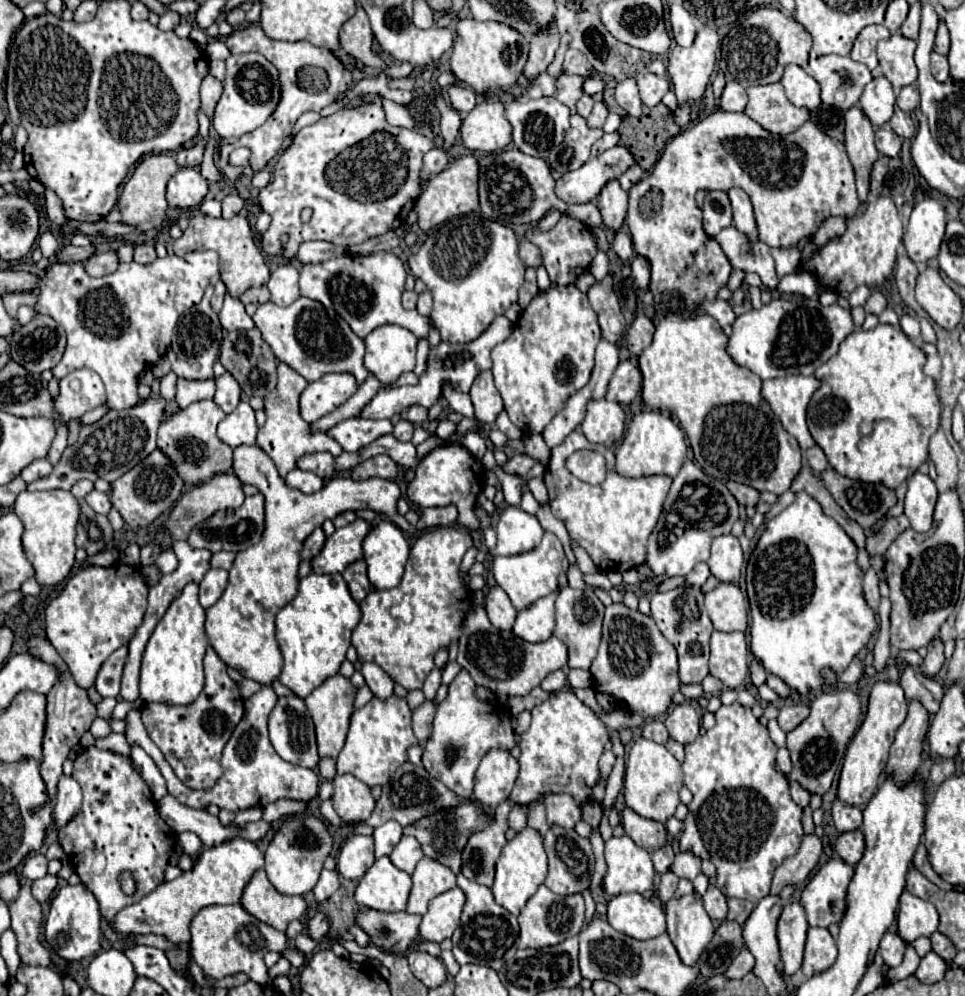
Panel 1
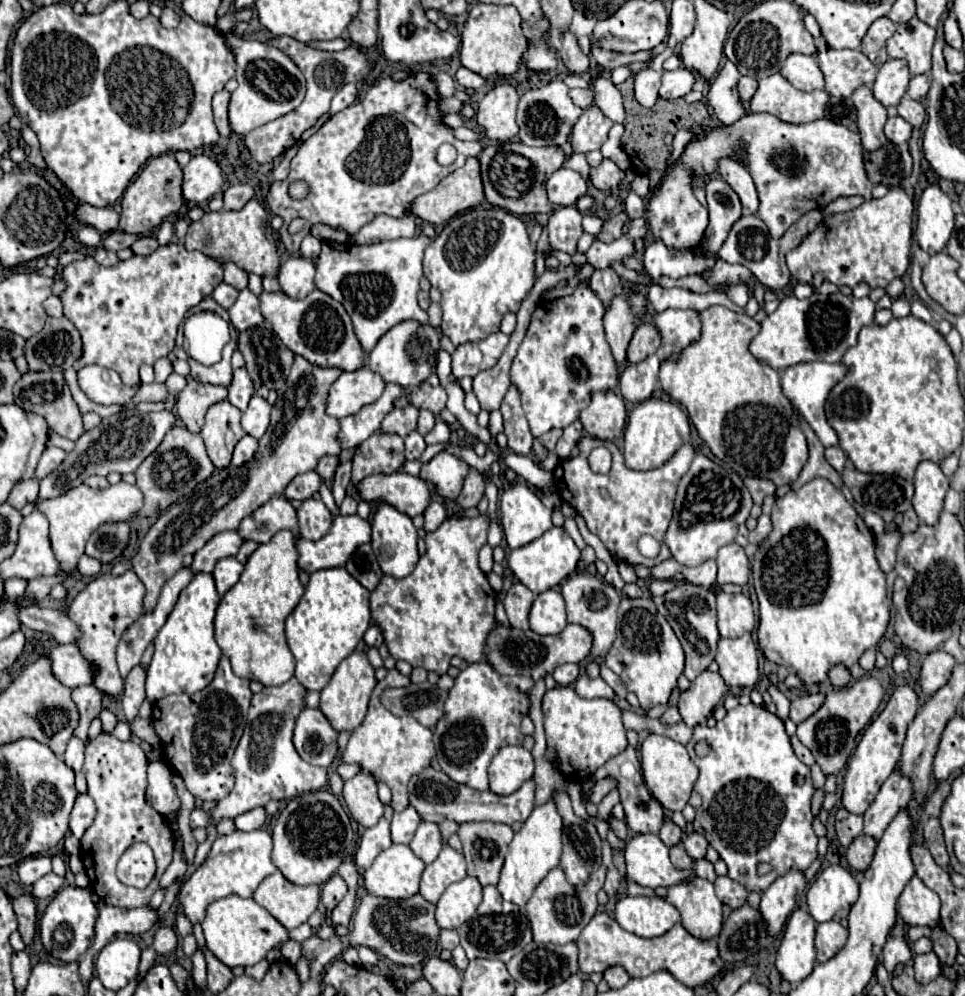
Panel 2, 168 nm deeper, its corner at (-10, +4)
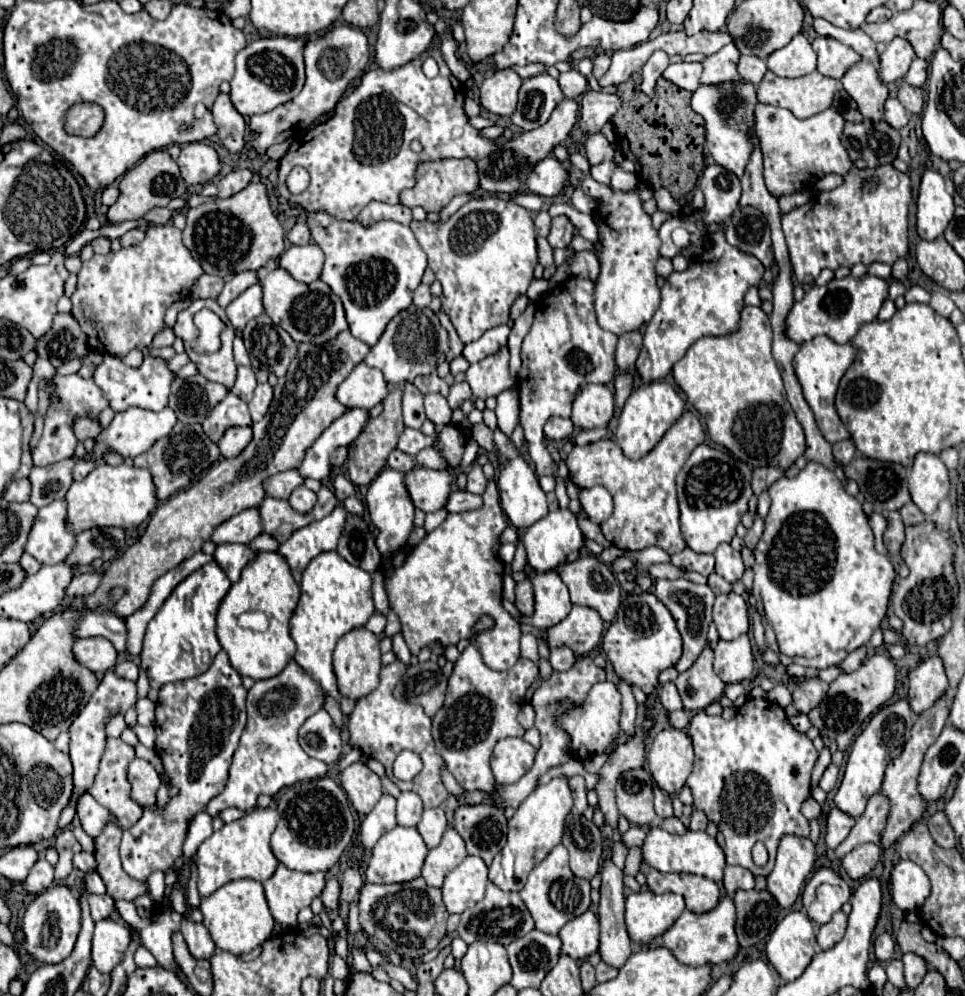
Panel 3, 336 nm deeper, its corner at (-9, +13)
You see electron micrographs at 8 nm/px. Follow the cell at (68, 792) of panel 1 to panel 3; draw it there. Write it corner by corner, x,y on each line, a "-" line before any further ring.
84,792
78,798
78,818
80,818
84,832
88,836
96,838
100,834
100,830
104,828
104,824
108,822
108,810
104,806
100,806
88,792

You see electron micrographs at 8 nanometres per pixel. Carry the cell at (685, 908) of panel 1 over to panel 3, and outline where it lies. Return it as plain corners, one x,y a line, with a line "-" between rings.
642,864
640,872
646,874
646,880
652,892
680,894
686,902
686,908
694,914
710,912
720,902
720,886
714,880
708,880
704,876
662,874
662,872
656,872
654,868
648,868
646,864

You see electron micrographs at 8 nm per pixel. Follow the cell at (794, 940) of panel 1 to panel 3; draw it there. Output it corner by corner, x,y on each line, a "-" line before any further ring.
794,910
772,932
766,954
782,980
796,980
816,954
814,924
806,912

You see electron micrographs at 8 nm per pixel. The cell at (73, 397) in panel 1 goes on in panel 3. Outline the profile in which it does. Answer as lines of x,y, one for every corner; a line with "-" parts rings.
106,354
102,364
94,368
92,380
102,390
104,398
110,402
110,408
114,412
122,412
124,408
130,408
130,406
140,406
140,408
158,412
168,404
170,382
174,380
174,374
168,370
166,360
162,358
144,358
144,364
140,368
130,368
122,360

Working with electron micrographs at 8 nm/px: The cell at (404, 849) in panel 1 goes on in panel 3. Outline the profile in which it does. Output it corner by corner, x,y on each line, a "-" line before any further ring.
432,808
432,810
424,810
422,820
418,822
418,832
424,838
428,848
436,848
446,832
446,816
444,816
444,808

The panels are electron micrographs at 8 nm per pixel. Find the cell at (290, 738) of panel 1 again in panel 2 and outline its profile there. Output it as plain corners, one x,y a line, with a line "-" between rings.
303,709
297,717
293,743
307,763
329,767
337,755
337,735
319,709

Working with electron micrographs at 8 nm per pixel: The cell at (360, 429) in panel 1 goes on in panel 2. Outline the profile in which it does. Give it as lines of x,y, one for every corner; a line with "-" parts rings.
407,405
403,409
393,409
381,423
381,431
387,433
397,433
401,437
409,435
411,431
417,429
417,417
419,417
419,409
415,405

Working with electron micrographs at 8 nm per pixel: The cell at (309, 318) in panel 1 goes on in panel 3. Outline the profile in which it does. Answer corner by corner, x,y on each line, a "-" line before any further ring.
276,268
260,284
264,292
262,294
264,312
272,318
274,324
280,324
296,342
326,344
334,340
342,330
348,328
342,300
322,280
316,280
312,284
300,284
300,282
294,282
288,276
288,272
284,272
282,268

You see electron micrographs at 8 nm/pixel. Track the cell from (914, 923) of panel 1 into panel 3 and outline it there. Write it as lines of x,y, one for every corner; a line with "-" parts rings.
900,860
890,874
890,892
900,910
918,910
930,896
930,880
916,862

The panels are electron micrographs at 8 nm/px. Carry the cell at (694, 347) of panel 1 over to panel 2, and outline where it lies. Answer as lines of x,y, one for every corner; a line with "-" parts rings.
715,305
699,313
701,339
691,343
679,357
679,361
667,361
661,365
659,383
667,395
681,403
699,437
707,443
711,453
729,465
741,477
763,477
775,485
791,483
799,477
807,461
807,441
793,415
791,401
781,391
779,373
751,355
749,343
761,331
761,325
747,313
735,313
727,307

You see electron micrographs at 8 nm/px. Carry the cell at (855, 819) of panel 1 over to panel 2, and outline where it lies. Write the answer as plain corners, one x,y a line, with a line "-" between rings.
839,809
835,815
835,831
837,831
837,839
839,843
847,849
851,845
851,841
855,837
861,835
863,829
863,817
861,815
853,815
847,809

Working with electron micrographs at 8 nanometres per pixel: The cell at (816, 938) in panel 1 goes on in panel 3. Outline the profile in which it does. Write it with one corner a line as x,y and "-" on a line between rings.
842,910
836,912
830,922
826,922
826,924
820,926
818,936
816,936
818,938
818,946
822,950
828,950
828,948
836,946
842,940
844,932
846,932
846,922
848,922
848,916

